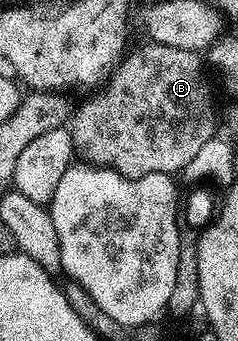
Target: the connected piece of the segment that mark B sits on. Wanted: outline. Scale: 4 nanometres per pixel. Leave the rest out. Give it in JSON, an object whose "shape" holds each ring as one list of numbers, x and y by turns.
{"shape":[[146,42,135,52,128,51,118,63,118,66,112,71,112,78,106,81,107,86,103,92,96,94,92,100,84,102,80,108,74,109,73,115,69,120,69,131,71,133,71,147,74,155,79,156,80,161,86,162,88,165,96,168,112,168,117,174,133,178,141,178,145,174,179,174,182,173,183,167,201,151,201,146,205,146,205,142,216,139,215,123,220,123,221,116,215,113,215,96,211,93,211,84,207,81,207,76,203,73,203,64,205,60,200,53,189,50,181,50,177,46,165,46,164,44,156,44,154,42]]}

